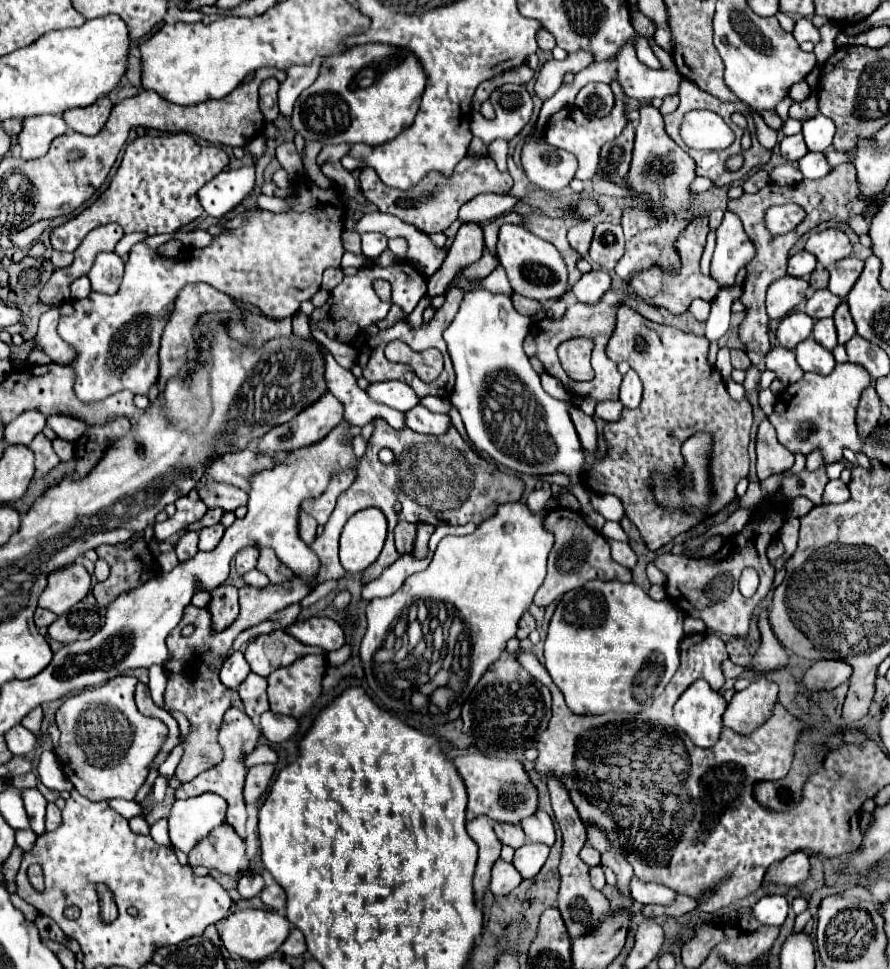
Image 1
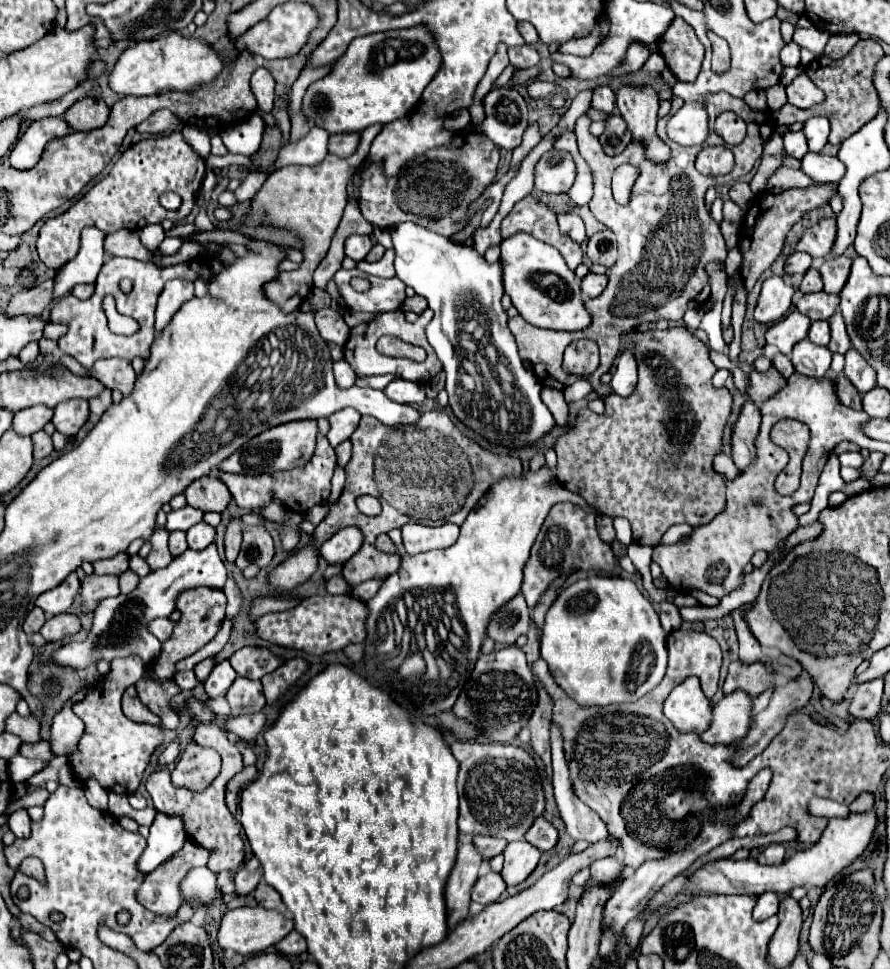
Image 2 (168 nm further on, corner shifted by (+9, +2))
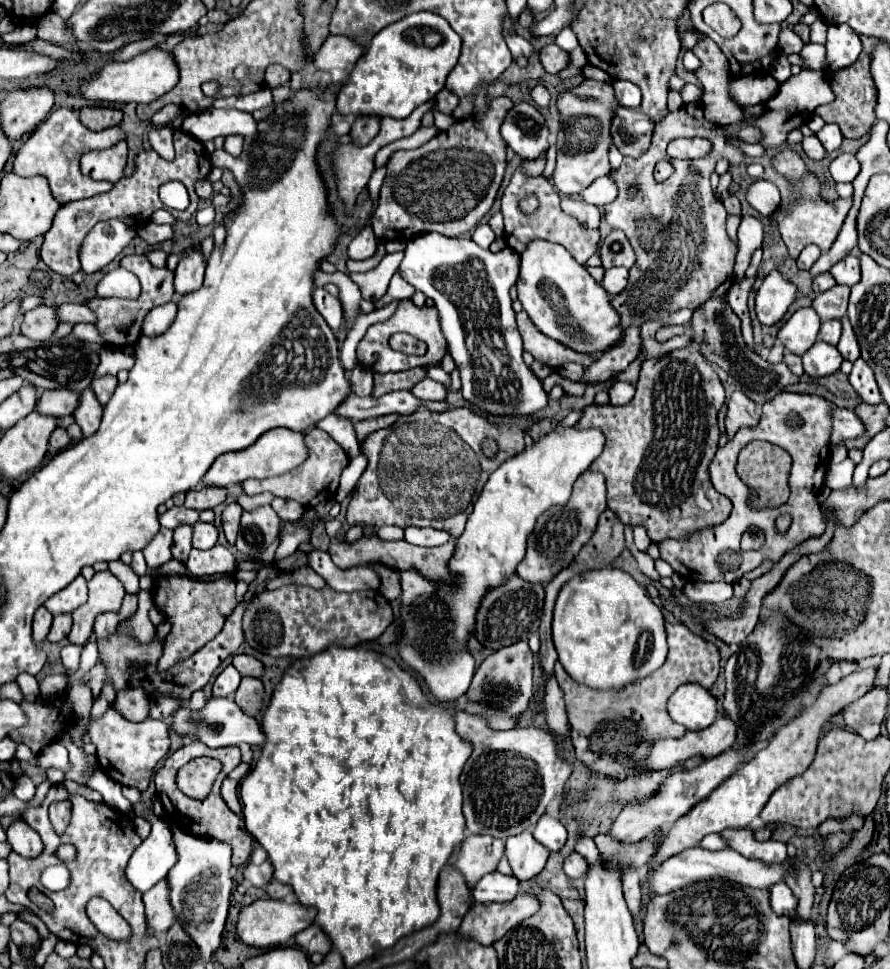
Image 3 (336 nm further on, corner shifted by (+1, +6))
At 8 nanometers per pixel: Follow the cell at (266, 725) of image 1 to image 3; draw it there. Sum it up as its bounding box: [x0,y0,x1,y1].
[170,696,264,748]

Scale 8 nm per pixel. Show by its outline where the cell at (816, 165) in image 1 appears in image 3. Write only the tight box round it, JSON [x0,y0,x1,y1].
[830,154,860,182]

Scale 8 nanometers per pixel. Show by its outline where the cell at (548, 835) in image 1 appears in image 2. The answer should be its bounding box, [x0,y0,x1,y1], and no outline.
[524,816,558,850]

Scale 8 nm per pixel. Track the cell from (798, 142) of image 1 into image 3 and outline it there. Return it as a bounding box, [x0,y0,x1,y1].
[802,136,826,160]

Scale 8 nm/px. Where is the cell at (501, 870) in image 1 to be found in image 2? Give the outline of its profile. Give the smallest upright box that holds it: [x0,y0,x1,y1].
[472,870,506,904]

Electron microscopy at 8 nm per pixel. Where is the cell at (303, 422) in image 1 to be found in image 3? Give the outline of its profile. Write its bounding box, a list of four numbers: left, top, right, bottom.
[200,428,306,488]

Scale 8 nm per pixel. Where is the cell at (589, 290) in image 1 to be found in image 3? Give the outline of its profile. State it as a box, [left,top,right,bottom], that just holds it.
[602,268,628,296]

